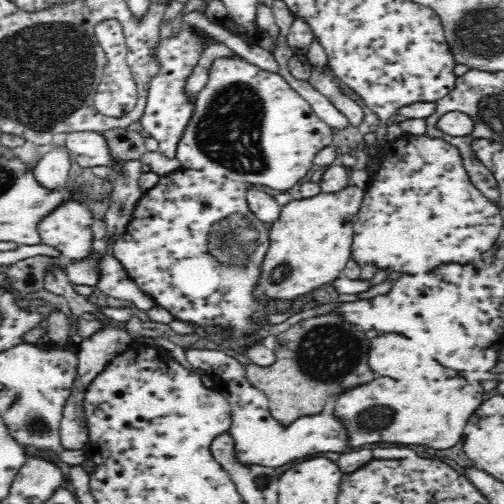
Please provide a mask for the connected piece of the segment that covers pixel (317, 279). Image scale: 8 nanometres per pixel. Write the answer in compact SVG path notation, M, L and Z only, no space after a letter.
M346 186L339 192L320 192L312 198L300 198L281 206L278 220L270 227L270 248L262 263L256 290L269 300L310 295L323 284L343 276L352 246L352 226L358 214L364 190Z

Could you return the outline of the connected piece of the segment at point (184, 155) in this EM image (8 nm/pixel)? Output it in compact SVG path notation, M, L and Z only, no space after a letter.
M234 52L212 58L208 82L196 94L192 104L192 116L188 118L188 124L180 136L175 158L183 168L202 170L210 180L228 178L232 182L243 182L244 188L248 186L248 191L254 188L254 184L280 191L292 188L310 168L315 168L312 164L314 154L334 144L332 127L314 112L311 104L279 73L262 69Z

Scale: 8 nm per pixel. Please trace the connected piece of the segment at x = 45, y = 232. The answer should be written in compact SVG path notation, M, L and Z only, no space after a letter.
M73 199L64 200L62 204L58 204L56 208L50 210L50 214L46 214L38 224L36 230L37 238L48 246L54 246L60 250L61 254L66 258L80 260L86 258L93 248L92 230L90 229L93 223L92 211L88 208L87 203L84 205Z

